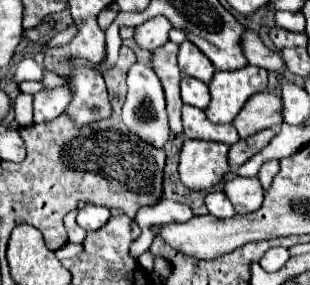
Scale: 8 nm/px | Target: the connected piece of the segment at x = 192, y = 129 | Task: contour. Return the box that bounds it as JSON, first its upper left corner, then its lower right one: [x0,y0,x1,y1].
[183,105,239,145]

